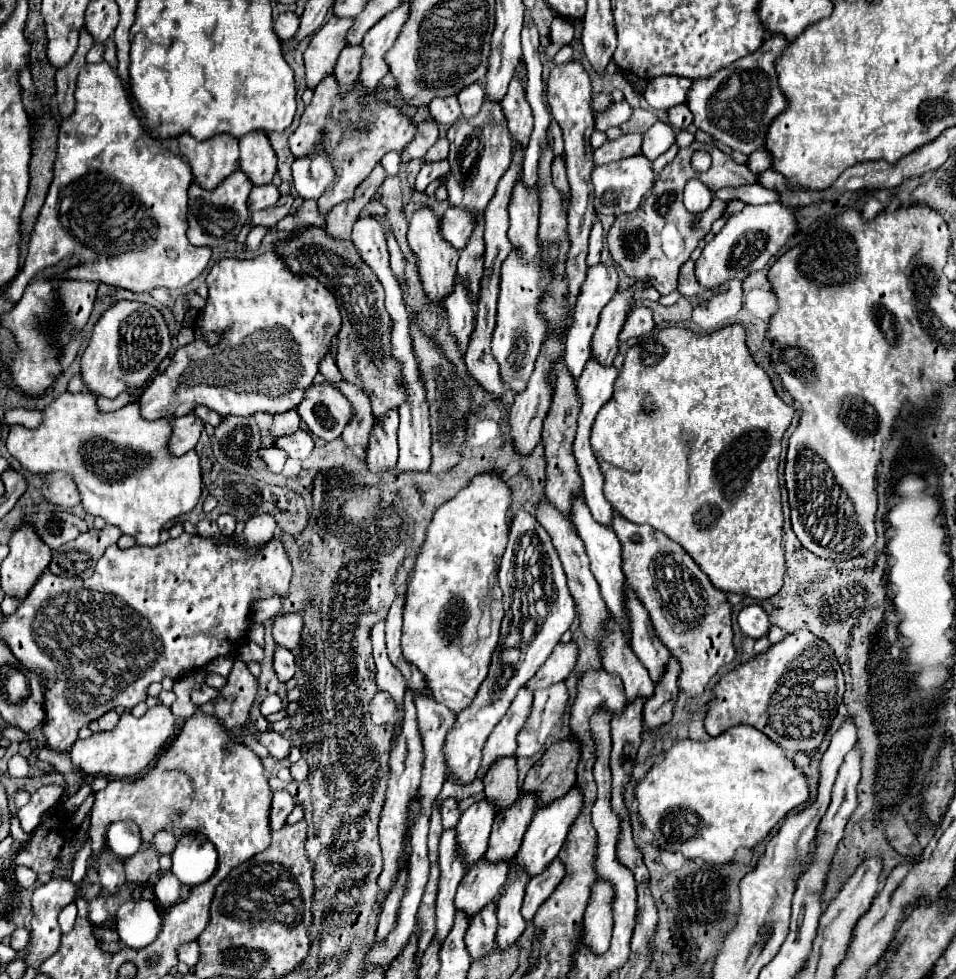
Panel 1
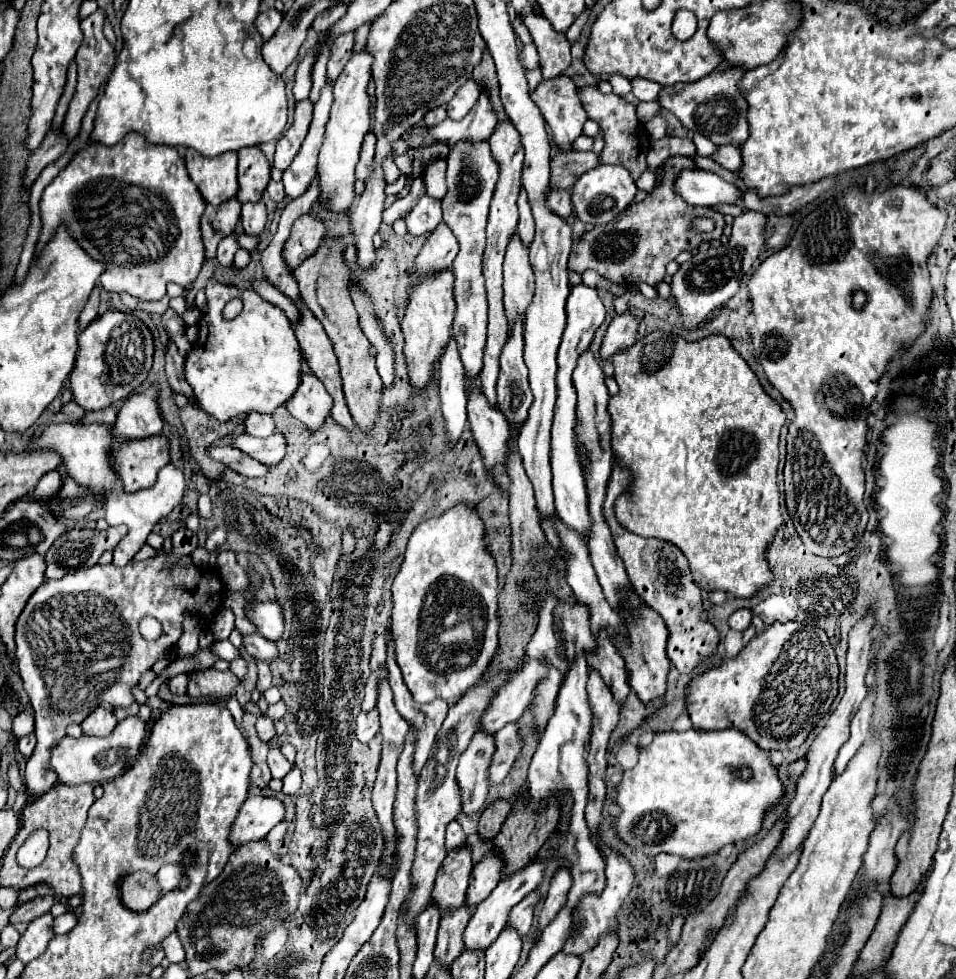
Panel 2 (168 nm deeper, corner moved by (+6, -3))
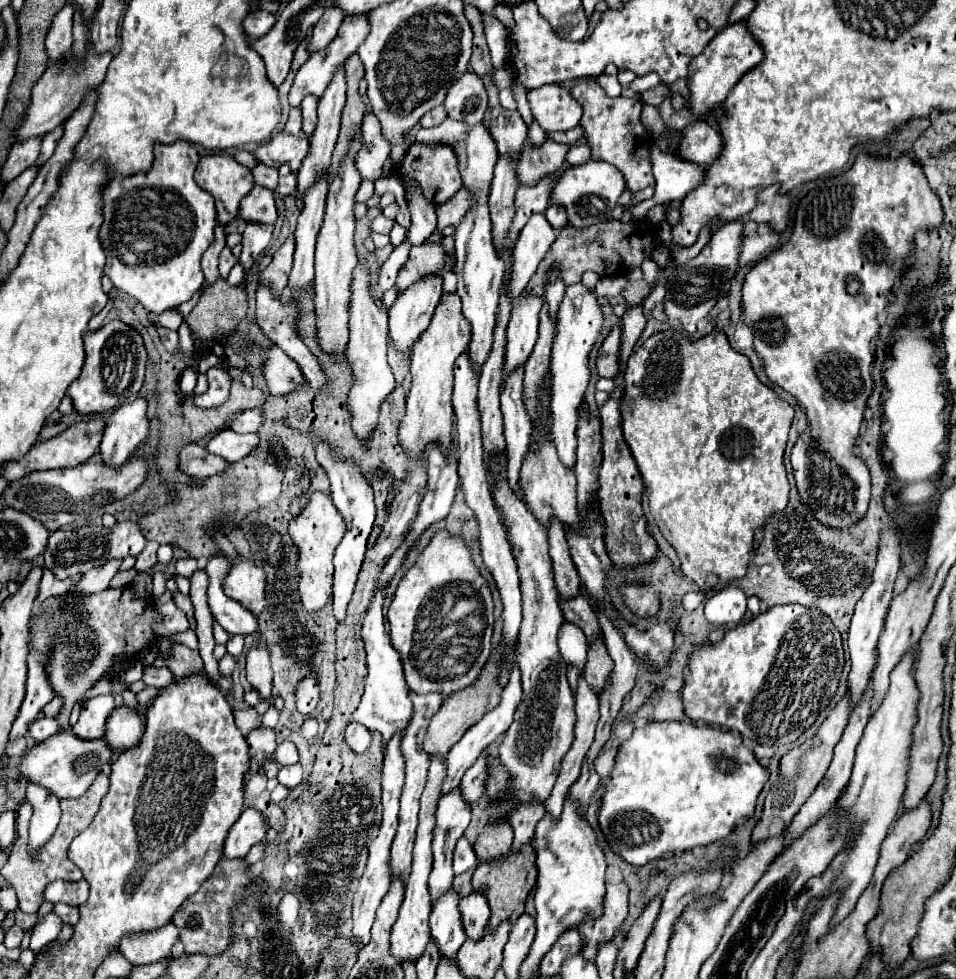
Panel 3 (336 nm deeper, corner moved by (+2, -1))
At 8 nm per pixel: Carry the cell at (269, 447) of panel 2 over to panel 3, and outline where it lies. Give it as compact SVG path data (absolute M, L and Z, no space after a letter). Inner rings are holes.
M223 429L211 437L205 449L229 463L235 463L235 461L241 461L245 455L249 455L249 451L257 447L257 443L259 443L259 437L255 433L239 435L231 429Z

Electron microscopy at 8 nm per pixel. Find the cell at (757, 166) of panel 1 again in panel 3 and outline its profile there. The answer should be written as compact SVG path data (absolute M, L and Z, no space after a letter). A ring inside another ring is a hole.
M693 121L681 131L679 141L679 157L689 163L707 165L713 163L719 157L719 151L723 147L723 141L719 139L719 133L715 127L711 127L705 121Z

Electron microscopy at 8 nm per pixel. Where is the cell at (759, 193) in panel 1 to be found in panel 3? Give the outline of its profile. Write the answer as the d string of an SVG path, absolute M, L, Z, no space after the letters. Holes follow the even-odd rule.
M651 143L649 159L657 185L651 199L634 206L632 220L636 222L644 220L647 212L655 205L663 205L667 201L681 201L687 191L691 191L691 187L697 187L703 179L701 165L681 161L673 153L661 151L657 143Z

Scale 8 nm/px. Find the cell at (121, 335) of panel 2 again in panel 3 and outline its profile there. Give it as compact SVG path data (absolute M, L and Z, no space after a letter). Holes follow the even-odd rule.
M111 321L93 333L85 333L85 363L81 375L71 383L69 397L79 415L95 415L117 409L127 399L137 397L143 385L147 351L141 335L121 321Z

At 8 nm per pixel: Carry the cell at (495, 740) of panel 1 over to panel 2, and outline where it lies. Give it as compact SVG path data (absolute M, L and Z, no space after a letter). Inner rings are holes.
M487 731L475 733L471 745L459 759L457 779L463 795L463 813L475 813L483 807L489 793L489 765L495 753L495 735Z

